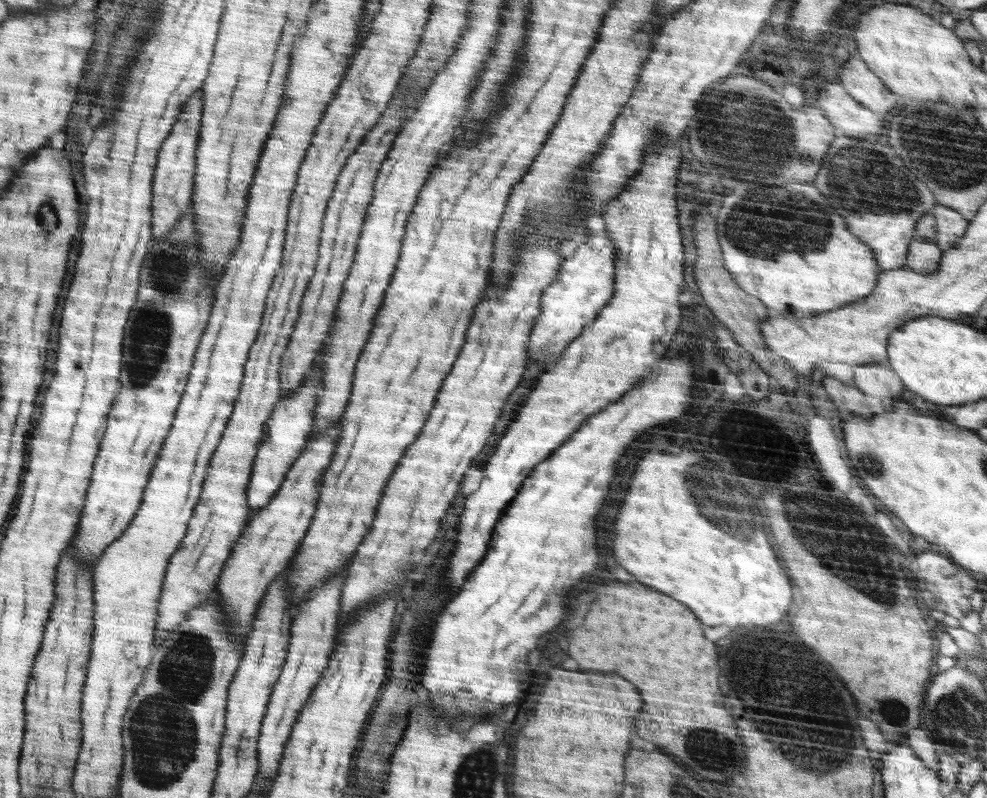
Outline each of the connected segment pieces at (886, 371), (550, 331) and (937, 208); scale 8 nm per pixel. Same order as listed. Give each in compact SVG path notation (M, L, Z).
M864 364L856 366L853 370L854 384L866 394L878 396L880 398L900 398L904 391L904 385L900 382L900 377L896 376L888 364Z
M589 235L587 241L576 248L574 256L562 264L562 274L541 296L541 314L529 336L529 359L538 362L542 354L560 358L566 346L581 335L582 326L592 324L600 310L614 294L615 246L608 236Z
M938 203L933 206L932 213L936 225L934 242L942 251L956 247L969 228L969 218Z

